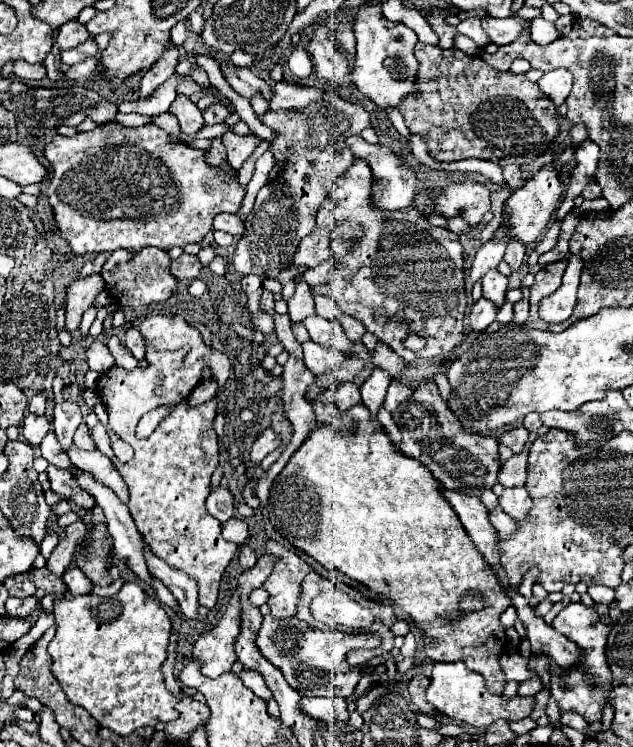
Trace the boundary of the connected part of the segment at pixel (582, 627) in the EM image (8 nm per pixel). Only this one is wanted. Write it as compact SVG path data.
M570 602L552 622L552 626L564 634L568 640L574 640L582 648L582 664L564 670L562 676L552 674L550 692L558 702L560 712L578 712L586 722L596 722L602 718L602 706L612 690L612 676L606 662L606 640L610 634L610 624L602 622L594 608L584 606L582 602Z

